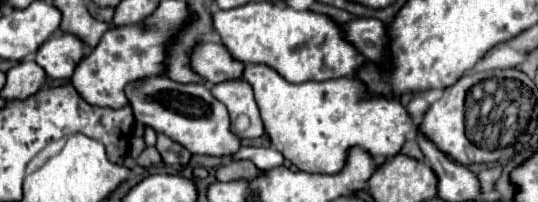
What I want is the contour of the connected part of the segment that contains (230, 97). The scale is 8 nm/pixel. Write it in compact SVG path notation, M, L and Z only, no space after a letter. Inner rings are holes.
M224 81L212 87L212 95L228 107L232 119L232 131L242 139L256 139L264 135L264 125L254 99L254 91L248 81Z

